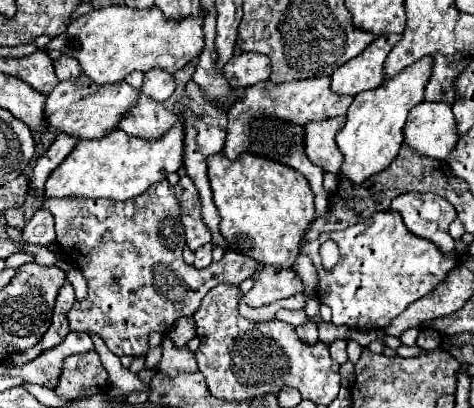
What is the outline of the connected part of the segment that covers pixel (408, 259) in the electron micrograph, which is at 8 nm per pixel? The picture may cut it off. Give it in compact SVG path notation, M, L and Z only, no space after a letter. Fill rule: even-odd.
M392 211L376 213L368 221L348 227L344 239L342 235L338 237L338 231L324 233L316 241L302 243L300 251L318 265L318 295L332 309L332 323L360 329L384 329L388 321L400 315L410 303L428 295L458 265L454 255L448 257L428 239L408 233L402 217ZM326 239L336 241L340 247L340 259L330 271L322 267L318 253Z

